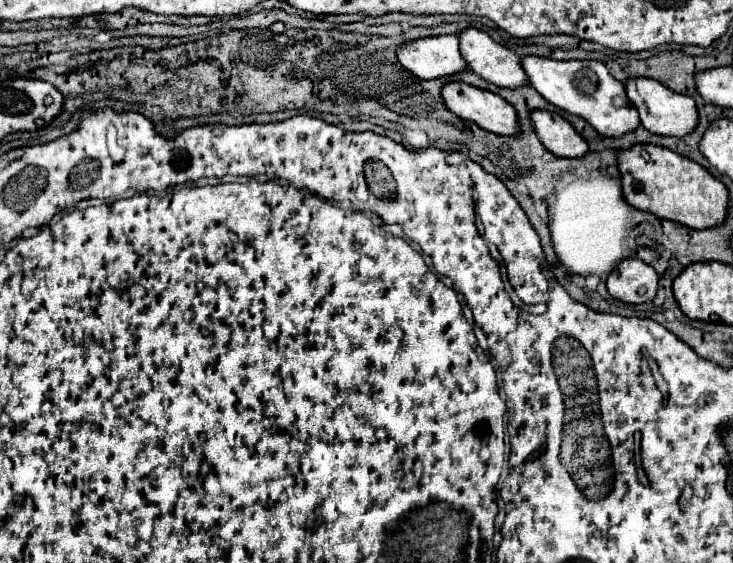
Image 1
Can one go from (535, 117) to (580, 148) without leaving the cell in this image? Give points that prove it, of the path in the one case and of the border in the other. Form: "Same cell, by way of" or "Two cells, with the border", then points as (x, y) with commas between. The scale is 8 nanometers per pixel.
Same cell, by way of (558, 132)

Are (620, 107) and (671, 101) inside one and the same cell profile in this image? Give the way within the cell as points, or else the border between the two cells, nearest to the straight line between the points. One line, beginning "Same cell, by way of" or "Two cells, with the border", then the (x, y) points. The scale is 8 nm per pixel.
Two cells, with the border (624, 83), (624, 90), (626, 96), (628, 97), (630, 104), (638, 111), (639, 123), (641, 124), (641, 127)

